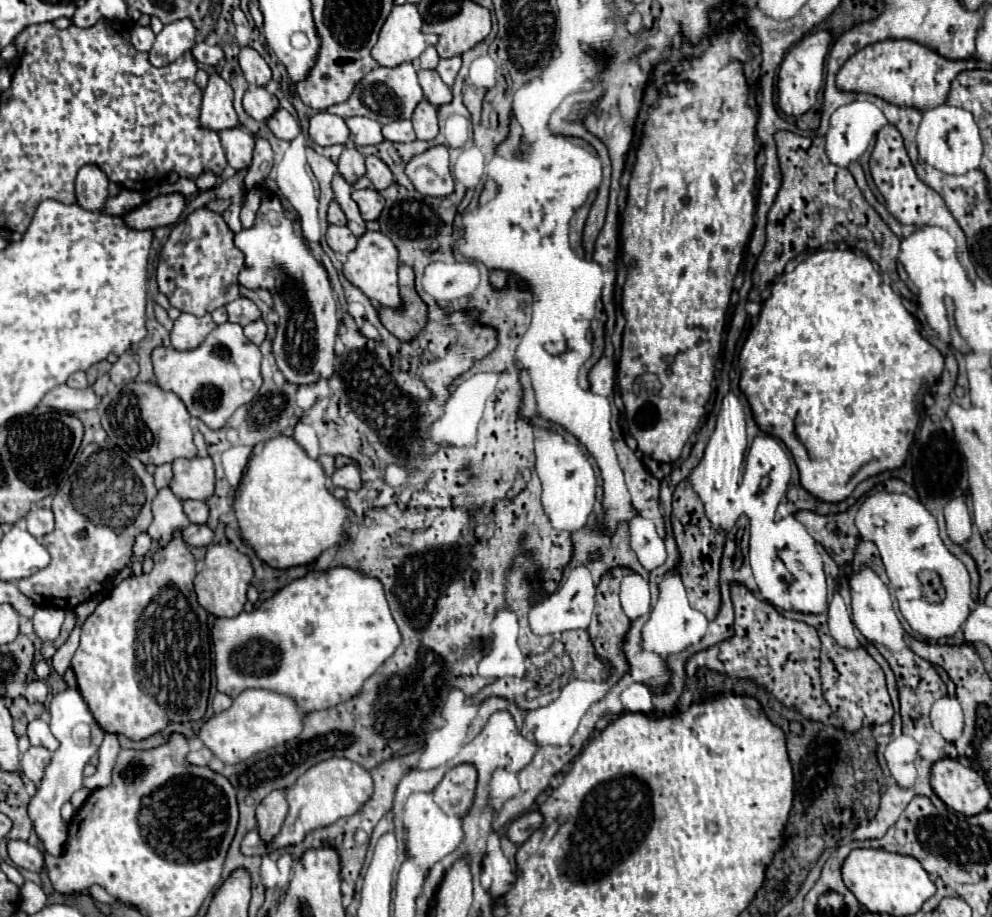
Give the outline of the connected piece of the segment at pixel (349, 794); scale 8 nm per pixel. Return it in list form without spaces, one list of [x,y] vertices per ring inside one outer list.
[[[332,758],[320,764],[314,764],[304,772],[304,776],[300,776],[300,780],[296,780],[296,784],[286,788],[290,810],[280,832],[270,842],[262,840],[258,836],[258,830],[248,832],[246,838],[242,840],[242,852],[246,856],[254,856],[254,854],[270,854],[274,850],[296,846],[304,840],[308,832],[330,826],[344,816],[356,814],[370,800],[370,796],[372,796],[372,776],[360,764],[344,758]]]

